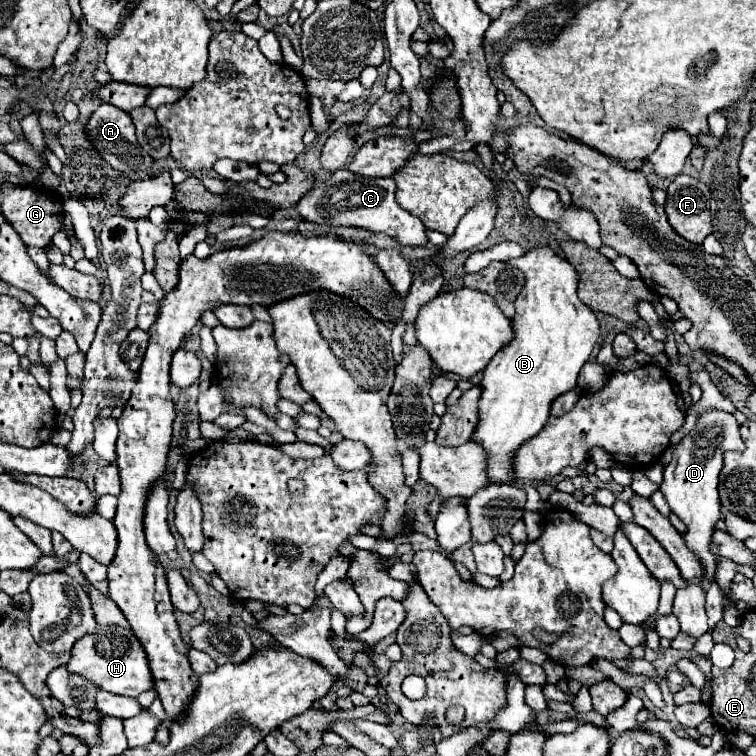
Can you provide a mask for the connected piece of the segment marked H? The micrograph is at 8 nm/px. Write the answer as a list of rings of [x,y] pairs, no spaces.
[[[99,626],[93,634],[87,634],[79,642],[75,642],[75,646],[71,648],[71,660],[67,668],[73,674],[83,674],[101,690],[113,694],[137,698],[141,692],[151,690],[155,686],[147,652],[139,638],[135,638],[131,628],[123,630],[121,626]]]

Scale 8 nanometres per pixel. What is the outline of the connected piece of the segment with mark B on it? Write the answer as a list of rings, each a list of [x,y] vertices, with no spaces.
[[[535,246],[529,252],[525,252],[521,258],[511,262],[525,274],[525,286],[521,294],[515,300],[515,316],[511,320],[513,326],[513,340],[505,344],[493,360],[483,370],[483,394],[479,402],[479,424],[473,434],[473,440],[481,442],[483,448],[489,454],[489,478],[495,484],[515,484],[511,476],[511,456],[505,452],[511,452],[521,442],[535,436],[549,418],[549,406],[551,402],[567,392],[573,390],[577,384],[577,374],[581,366],[589,360],[593,348],[599,342],[601,326],[595,318],[595,312],[589,310],[577,296],[579,288],[579,274],[573,264],[569,264],[565,258],[561,258],[553,248],[549,246]]]

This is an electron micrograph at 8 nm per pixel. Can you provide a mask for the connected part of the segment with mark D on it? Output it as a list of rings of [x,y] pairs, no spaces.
[[[715,410],[703,414],[697,422],[697,428],[689,432],[673,450],[673,458],[665,468],[663,484],[659,486],[671,510],[687,526],[685,544],[691,552],[695,552],[703,566],[703,582],[713,582],[717,572],[717,558],[715,554],[711,554],[711,536],[715,532],[715,522],[721,520],[721,500],[717,486],[725,450],[743,450],[743,440],[739,438],[739,424],[729,412]]]

